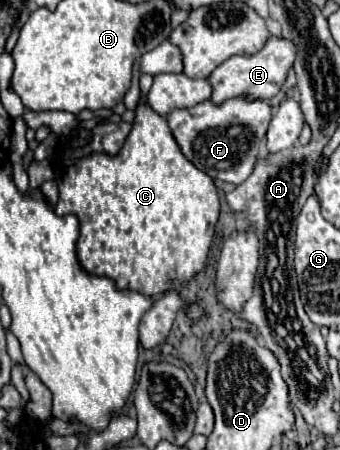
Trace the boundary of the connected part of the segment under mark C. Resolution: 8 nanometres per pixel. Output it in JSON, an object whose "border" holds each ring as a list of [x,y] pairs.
{"border":[[[147,103],[139,105],[137,107],[137,117],[135,117],[135,123],[133,123],[133,129],[125,141],[125,145],[121,147],[119,155],[117,157],[107,157],[107,155],[89,155],[89,157],[83,157],[79,159],[73,167],[67,167],[63,177],[59,179],[59,201],[55,205],[55,213],[57,215],[75,215],[79,219],[79,241],[77,241],[77,259],[79,259],[79,265],[83,271],[87,271],[89,275],[99,275],[99,277],[109,277],[115,281],[115,287],[117,289],[131,289],[131,291],[139,291],[141,295],[147,295],[151,299],[155,297],[161,297],[163,293],[167,291],[179,291],[179,287],[187,285],[199,271],[205,269],[207,265],[207,255],[209,255],[209,247],[211,247],[211,241],[213,241],[213,233],[215,233],[215,223],[219,219],[220,214],[220,201],[219,195],[217,195],[217,187],[213,183],[213,179],[209,175],[205,175],[203,171],[199,171],[193,163],[189,163],[183,153],[179,151],[171,131],[169,131],[169,125],[167,121],[157,115]]]}

